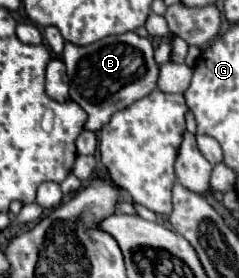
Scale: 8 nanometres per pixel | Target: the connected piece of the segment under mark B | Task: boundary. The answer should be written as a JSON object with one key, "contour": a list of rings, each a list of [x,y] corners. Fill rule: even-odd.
{"contour":[[[136,33],[104,37],[86,47],[66,43],[62,61],[70,79],[70,99],[86,111],[88,119],[84,129],[94,133],[98,133],[116,111],[126,109],[156,89],[158,63],[152,57],[152,43]]]}

